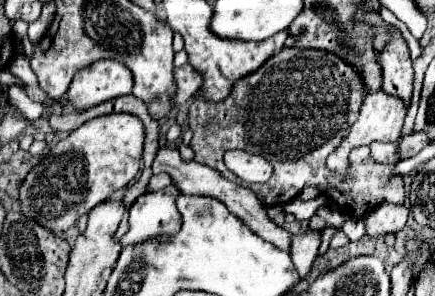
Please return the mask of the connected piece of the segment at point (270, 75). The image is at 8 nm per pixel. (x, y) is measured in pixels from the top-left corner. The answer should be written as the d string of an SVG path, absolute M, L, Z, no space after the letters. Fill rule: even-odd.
M284 47L280 53L264 61L260 69L234 83L226 101L206 101L202 91L194 97L188 113L194 161L218 169L226 179L244 185L242 179L226 169L224 153L228 149L244 149L266 157L274 167L270 181L264 185L246 183L246 187L256 191L258 201L264 207L284 205L306 187L322 191L322 195L328 197L338 211L352 219L364 217L382 203L404 203L404 179L400 175L392 177L394 169L382 167L382 177L350 179L348 185L346 179L328 171L324 163L350 131L364 97L366 85L362 75L354 69L354 65L342 61L342 57L322 53L320 49Z

